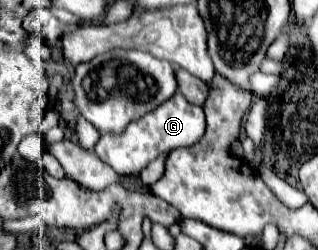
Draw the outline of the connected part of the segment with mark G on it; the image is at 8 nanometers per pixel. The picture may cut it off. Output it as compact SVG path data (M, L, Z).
M175 93L175 97L159 105L155 111L145 113L143 117L131 121L121 135L101 133L95 145L95 153L103 163L113 167L119 175L139 175L161 153L167 153L179 147L191 147L203 137L203 133L205 133L203 109L187 103L187 99L181 93Z

